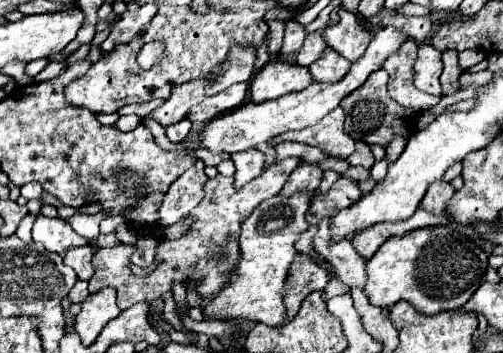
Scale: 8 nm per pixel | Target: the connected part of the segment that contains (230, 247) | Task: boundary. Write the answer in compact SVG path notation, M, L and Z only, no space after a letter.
M288 157L288 159L276 161L270 167L266 167L262 171L262 175L258 175L256 179L252 179L248 185L244 185L240 189L234 187L232 177L216 175L214 179L208 179L206 185L204 185L204 199L188 215L188 217L192 217L190 229L178 239L162 237L158 241L156 259L160 263L154 271L150 271L144 277L136 277L132 273L130 257L136 251L136 245L118 243L118 245L112 245L112 247L102 247L102 249L96 251L96 255L92 259L92 265L94 265L96 273L88 281L90 283L90 287L88 287L90 293L96 293L98 289L104 289L104 287L114 287L118 291L118 307L122 311L132 307L134 303L140 303L140 301L162 299L164 293L172 291L172 285L176 281L184 283L184 285L188 281L192 285L192 291L198 293L204 299L214 297L216 293L220 293L220 289L224 289L230 283L230 279L236 271L236 265L240 261L240 243L238 243L238 239L240 239L242 221L248 219L250 213L264 199L274 197L274 195L280 193L286 179L300 165L300 161L302 159L298 159L298 157Z

